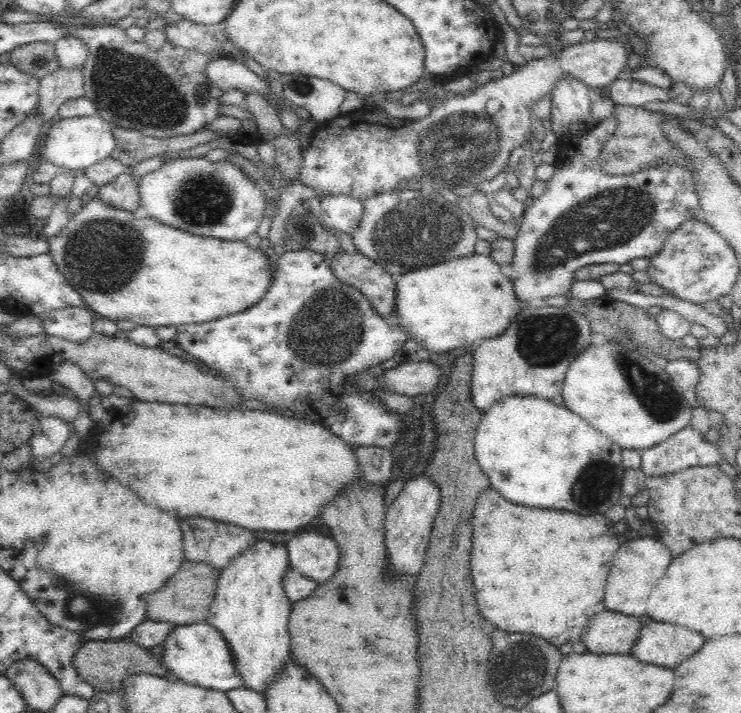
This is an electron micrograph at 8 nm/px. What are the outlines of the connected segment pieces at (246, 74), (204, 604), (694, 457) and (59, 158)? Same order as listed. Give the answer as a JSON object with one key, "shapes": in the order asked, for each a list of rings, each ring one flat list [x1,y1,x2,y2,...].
{"shapes":[[[221,56,216,60,208,60,202,71,206,73,210,86,218,87,222,92,236,89,243,90,246,94,259,92,263,97,269,94,275,98,268,82,262,79,263,74,256,74,246,65,242,65,230,57]],[[184,560,180,568,163,587,148,595,146,618,152,622,164,622,172,626,190,625,205,621,210,603,215,598,220,573,212,565]],[[687,426,674,433,672,436,662,440,650,448,640,451,641,469,648,476,662,476,668,473,680,472,684,469,696,467,710,468,722,460,720,451,716,449,716,443,705,442,702,433]],[[98,114,55,119,46,130,43,159,58,166,62,170,83,170,92,167,106,158,112,157,116,148,116,138,113,133,114,125,104,120]]]}

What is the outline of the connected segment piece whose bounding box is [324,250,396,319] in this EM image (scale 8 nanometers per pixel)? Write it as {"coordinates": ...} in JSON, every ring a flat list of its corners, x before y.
{"coordinates":[[343,250,336,256,324,255,324,259,328,261,334,277,356,288,371,302,376,313,386,319,394,316,395,276,358,252,351,254]]}

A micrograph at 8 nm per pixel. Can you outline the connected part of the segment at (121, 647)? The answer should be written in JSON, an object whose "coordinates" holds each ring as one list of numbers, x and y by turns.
{"coordinates":[[128,637,118,641,86,641,81,644,80,649,73,657,74,669,78,677,84,680,84,683,90,684,97,692,118,692,123,686,126,676,132,676,136,673,146,673,158,675,169,679,174,679,172,673,166,670,163,660,154,658,146,648,141,648,132,643]]}

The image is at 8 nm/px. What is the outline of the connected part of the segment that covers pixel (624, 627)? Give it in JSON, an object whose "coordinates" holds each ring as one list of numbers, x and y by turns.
{"coordinates":[[604,610,592,617,580,641,590,650,588,653,629,655,643,625,644,619,639,617]]}

